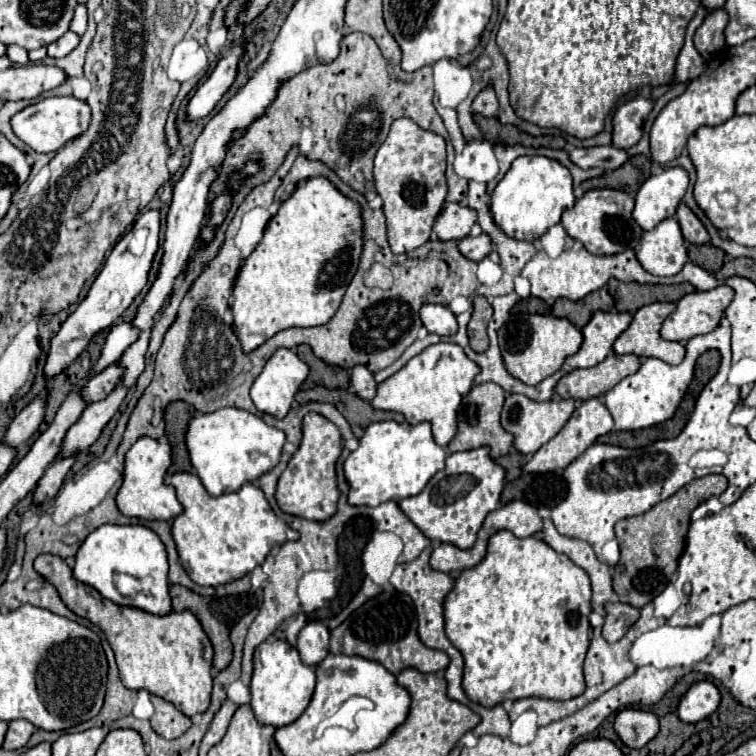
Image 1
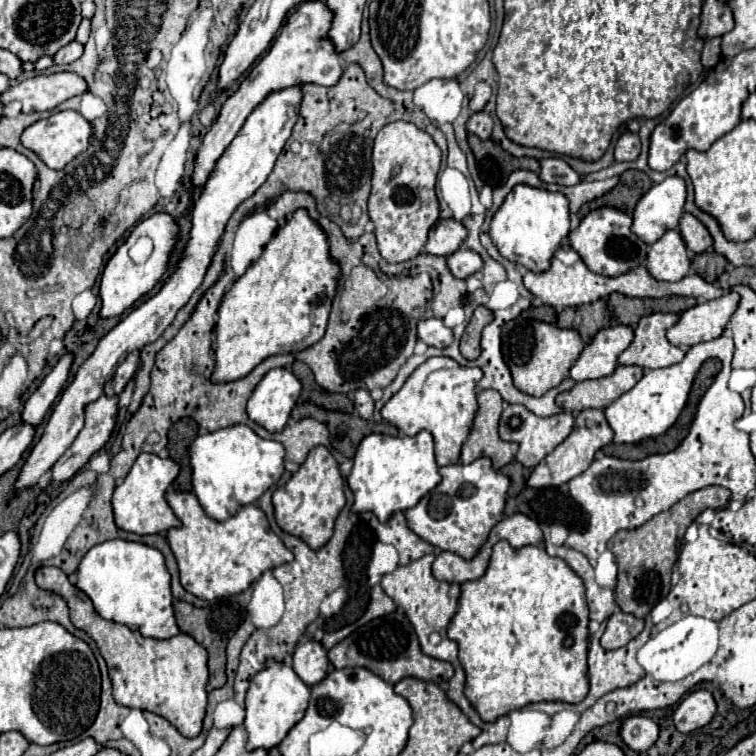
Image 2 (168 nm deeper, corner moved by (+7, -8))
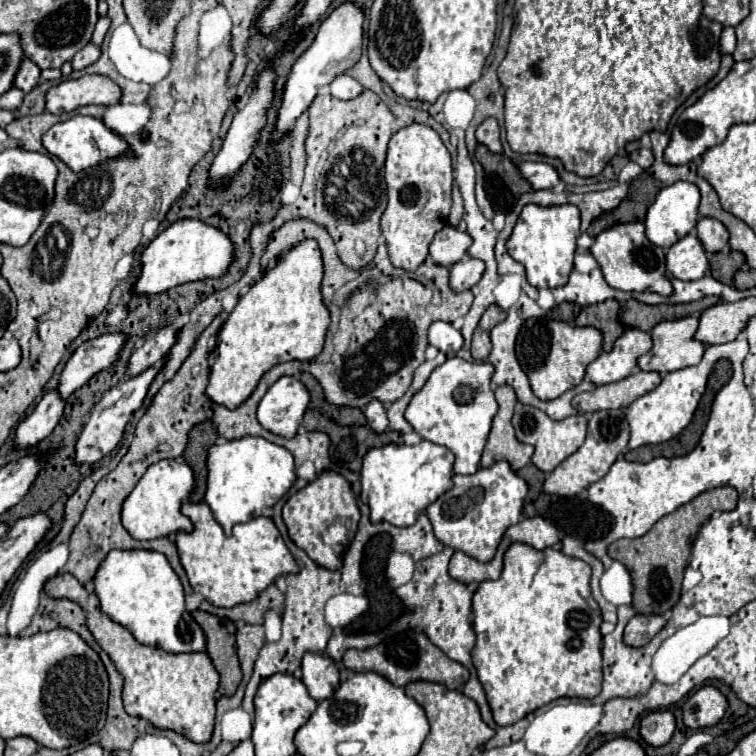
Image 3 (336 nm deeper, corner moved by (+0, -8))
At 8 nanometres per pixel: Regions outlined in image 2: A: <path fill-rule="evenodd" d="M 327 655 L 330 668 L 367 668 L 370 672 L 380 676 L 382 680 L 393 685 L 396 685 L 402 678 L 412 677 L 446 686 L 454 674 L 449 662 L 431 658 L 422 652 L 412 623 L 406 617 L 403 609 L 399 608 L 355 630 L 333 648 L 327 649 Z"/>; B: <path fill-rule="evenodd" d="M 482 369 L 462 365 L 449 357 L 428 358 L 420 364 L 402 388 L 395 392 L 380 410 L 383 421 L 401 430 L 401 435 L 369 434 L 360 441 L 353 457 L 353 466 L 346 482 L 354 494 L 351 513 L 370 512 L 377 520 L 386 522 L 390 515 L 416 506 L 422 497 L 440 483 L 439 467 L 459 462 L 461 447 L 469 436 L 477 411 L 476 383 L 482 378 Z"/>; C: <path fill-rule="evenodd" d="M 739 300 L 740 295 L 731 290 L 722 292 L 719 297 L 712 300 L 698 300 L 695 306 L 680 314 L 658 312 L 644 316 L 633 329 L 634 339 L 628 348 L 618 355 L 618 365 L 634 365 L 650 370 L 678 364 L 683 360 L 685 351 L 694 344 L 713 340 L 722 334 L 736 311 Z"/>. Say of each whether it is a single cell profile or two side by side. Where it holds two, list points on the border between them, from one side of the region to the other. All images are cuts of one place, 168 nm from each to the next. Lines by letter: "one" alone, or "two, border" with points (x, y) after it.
A: one
B: two, border (402, 434), (413, 435), (425, 429), (432, 436), (435, 462), (439, 466)
C: two, border (679, 314), (677, 320), (665, 332), (665, 337), (684, 351)

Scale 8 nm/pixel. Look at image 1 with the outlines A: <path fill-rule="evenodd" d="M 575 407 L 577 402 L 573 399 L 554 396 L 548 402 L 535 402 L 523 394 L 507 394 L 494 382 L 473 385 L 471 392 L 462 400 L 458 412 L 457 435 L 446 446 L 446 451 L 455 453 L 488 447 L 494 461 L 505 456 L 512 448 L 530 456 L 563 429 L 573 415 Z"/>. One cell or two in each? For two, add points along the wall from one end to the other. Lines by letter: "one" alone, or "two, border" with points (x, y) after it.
A: two, border (507, 394), (500, 411), (499, 423), (513, 436), (513, 447)

